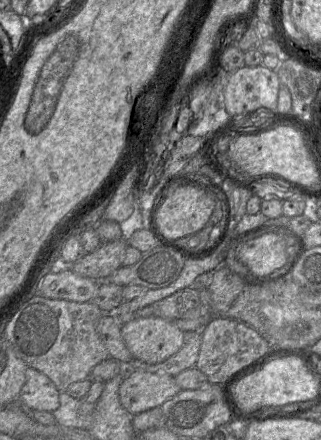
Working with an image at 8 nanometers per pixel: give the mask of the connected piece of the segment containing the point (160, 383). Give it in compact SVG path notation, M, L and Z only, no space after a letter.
M127 370L119 386L122 406L132 416L161 407L164 402L182 390L174 377L166 373Z

